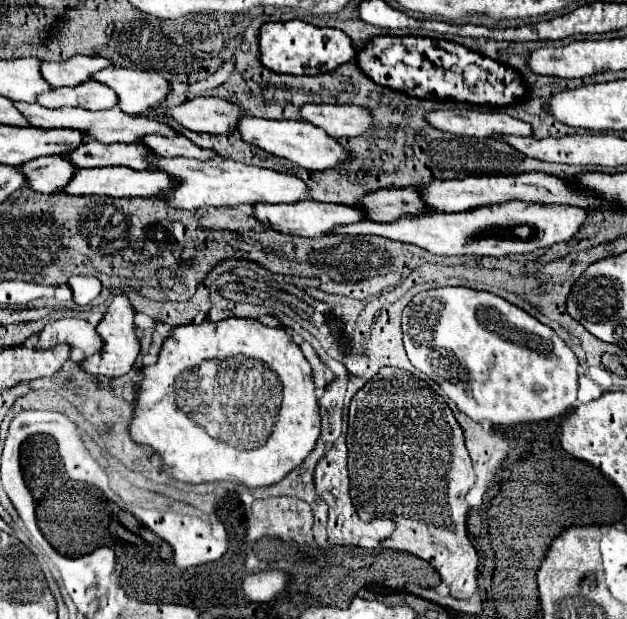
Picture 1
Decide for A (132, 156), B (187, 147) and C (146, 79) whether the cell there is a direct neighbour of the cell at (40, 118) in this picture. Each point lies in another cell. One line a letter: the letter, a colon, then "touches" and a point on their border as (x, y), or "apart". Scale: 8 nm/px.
A: touches (111, 142)
B: touches (158, 134)
C: touches (126, 112)

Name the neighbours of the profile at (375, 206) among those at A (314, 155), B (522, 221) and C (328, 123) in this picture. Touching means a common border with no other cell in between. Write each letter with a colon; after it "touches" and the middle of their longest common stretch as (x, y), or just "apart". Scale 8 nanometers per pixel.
A: apart
B: touches (396, 218)
C: apart

